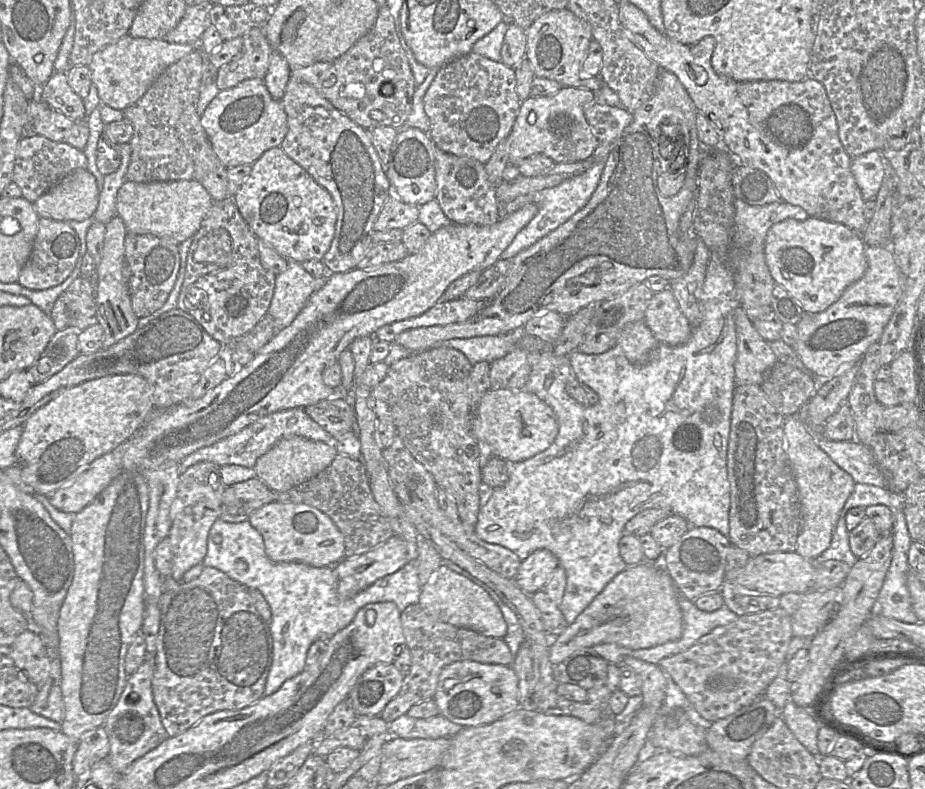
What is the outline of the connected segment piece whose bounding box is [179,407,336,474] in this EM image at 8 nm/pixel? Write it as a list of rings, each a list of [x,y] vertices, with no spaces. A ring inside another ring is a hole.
[[[290,408],[270,413],[244,427],[238,433],[228,436],[210,446],[203,447],[188,455],[179,462],[179,472],[182,474],[190,466],[200,461],[213,462],[219,466],[240,465],[248,468],[254,468],[258,458],[269,451],[280,440],[295,436],[336,445],[335,438],[317,422],[315,422],[305,412],[304,408]]]

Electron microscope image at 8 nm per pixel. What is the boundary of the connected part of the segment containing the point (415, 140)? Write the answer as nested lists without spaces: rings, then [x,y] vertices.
[[[407,127],[399,130],[392,146],[386,175],[391,183],[393,194],[403,202],[421,206],[436,199],[435,147],[429,134],[418,128]]]

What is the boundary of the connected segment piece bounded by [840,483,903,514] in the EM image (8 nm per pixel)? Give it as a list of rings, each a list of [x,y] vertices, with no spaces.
[[[855,483],[854,490],[845,502],[840,514],[847,514],[854,507],[866,508],[871,505],[885,505],[890,509],[903,507],[901,504],[901,494],[892,493],[888,488]]]

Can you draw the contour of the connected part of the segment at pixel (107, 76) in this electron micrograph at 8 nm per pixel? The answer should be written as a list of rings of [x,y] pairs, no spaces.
[[[126,35],[96,52],[88,67],[104,105],[124,111],[138,101],[170,65],[197,49],[193,44],[170,43],[163,39],[133,38]]]

